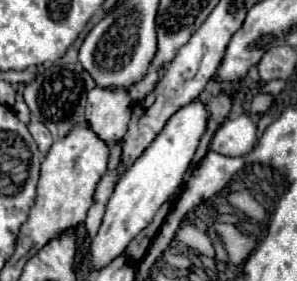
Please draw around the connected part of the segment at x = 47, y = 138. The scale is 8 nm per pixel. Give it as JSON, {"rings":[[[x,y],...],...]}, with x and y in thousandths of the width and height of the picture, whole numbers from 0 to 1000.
{"rings":[[[104,427],[104,434],[91,441],[91,456],[98,456],[104,484],[118,491],[131,534],[152,548],[152,541],[165,534],[165,512],[178,512],[178,484],[172,484],[172,470],[165,470],[165,463],[152,456],[152,441],[138,441],[131,427]]]}

